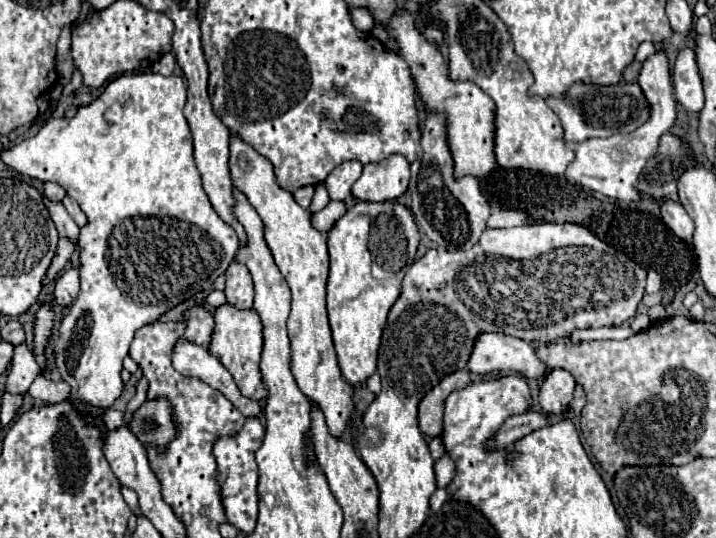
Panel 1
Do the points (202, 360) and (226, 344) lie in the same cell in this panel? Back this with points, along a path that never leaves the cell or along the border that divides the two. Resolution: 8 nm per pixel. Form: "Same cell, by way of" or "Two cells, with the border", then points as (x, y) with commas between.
Two cells, with the border (208, 347), (209, 353), (217, 357), (225, 366), (225, 369), (231, 373), (239, 391), (245, 397), (262, 403)

